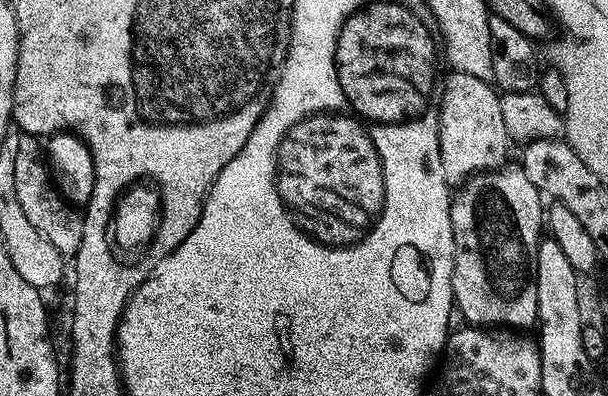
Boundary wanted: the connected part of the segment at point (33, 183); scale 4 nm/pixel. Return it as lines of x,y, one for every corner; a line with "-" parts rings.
23,135
20,149
16,153
16,194
20,196
20,205
28,221
54,248
67,257
76,257
80,253
80,244
84,242
84,215
67,202
56,186
48,151
43,140
36,135

